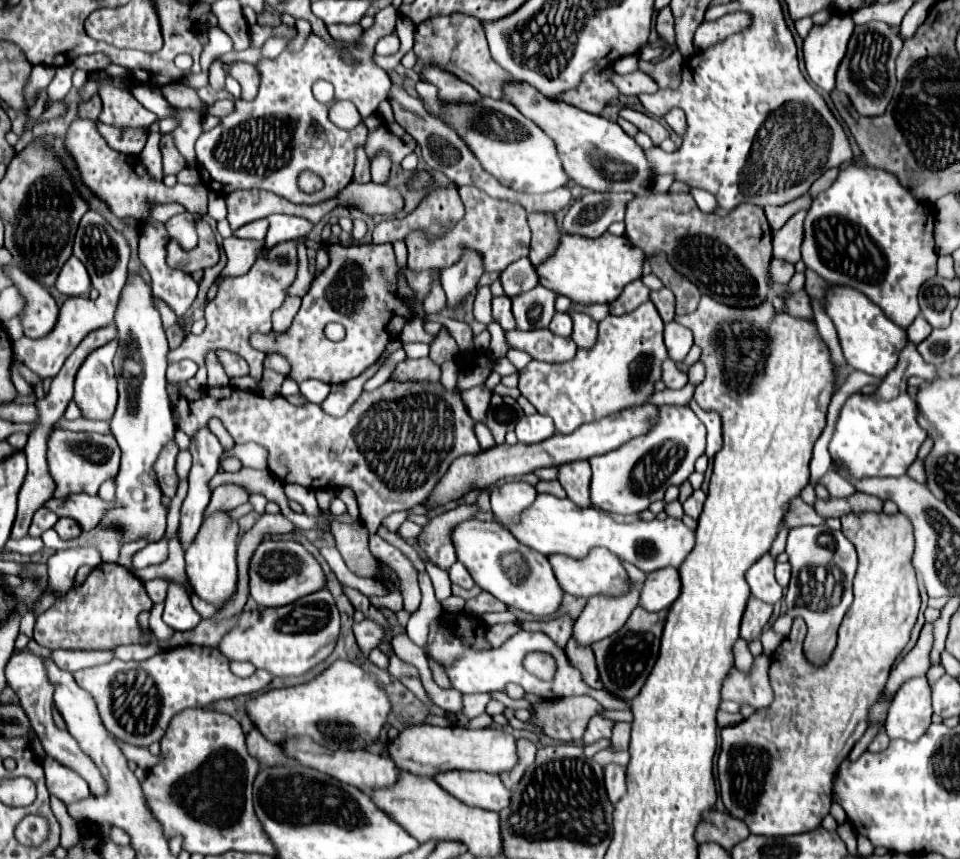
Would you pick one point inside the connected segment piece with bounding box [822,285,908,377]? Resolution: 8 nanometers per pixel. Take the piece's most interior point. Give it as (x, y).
(871, 342)

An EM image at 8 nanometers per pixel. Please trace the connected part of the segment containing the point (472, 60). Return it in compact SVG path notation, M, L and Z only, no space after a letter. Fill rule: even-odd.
M452 13L448 17L432 17L424 21L420 27L416 27L414 35L414 53L418 57L414 71L420 75L424 69L436 65L438 69L444 69L458 79L472 85L480 95L502 99L504 85L512 79L496 61L490 57L488 41L484 37L484 29L476 17L464 15L464 13Z

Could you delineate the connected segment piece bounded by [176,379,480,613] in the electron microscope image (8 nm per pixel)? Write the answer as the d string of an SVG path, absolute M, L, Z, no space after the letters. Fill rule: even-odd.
M390 379L376 391L364 391L356 403L348 409L344 417L330 417L326 415L320 405L308 403L304 407L288 403L284 397L266 399L260 393L254 391L242 391L236 387L222 387L222 389L202 389L192 391L186 383L176 383L178 387L178 403L176 413L180 417L180 429L186 435L194 435L196 429L206 427L210 417L220 417L232 439L238 441L256 441L264 445L270 453L268 457L268 469L282 481L282 483L298 483L302 487L310 489L338 489L338 487L350 487L356 493L358 507L360 507L360 519L370 531L370 551L378 557L378 561L390 565L398 579L400 579L400 593L404 597L404 609L416 611L420 605L420 589L416 579L416 569L406 559L402 551L392 547L390 543L382 541L376 531L380 527L380 521L394 513L394 511L408 511L422 501L428 499L434 485L440 481L440 477L448 471L452 461L460 455L476 455L480 453L478 439L474 435L474 425L470 413L466 411L466 405L462 403L460 389L444 389L440 381L394 381Z

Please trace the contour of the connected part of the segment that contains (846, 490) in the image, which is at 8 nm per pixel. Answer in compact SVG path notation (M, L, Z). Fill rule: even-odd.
M829 469L821 478L819 484L825 486L833 497L848 497L856 492L855 487L840 477L834 470Z

